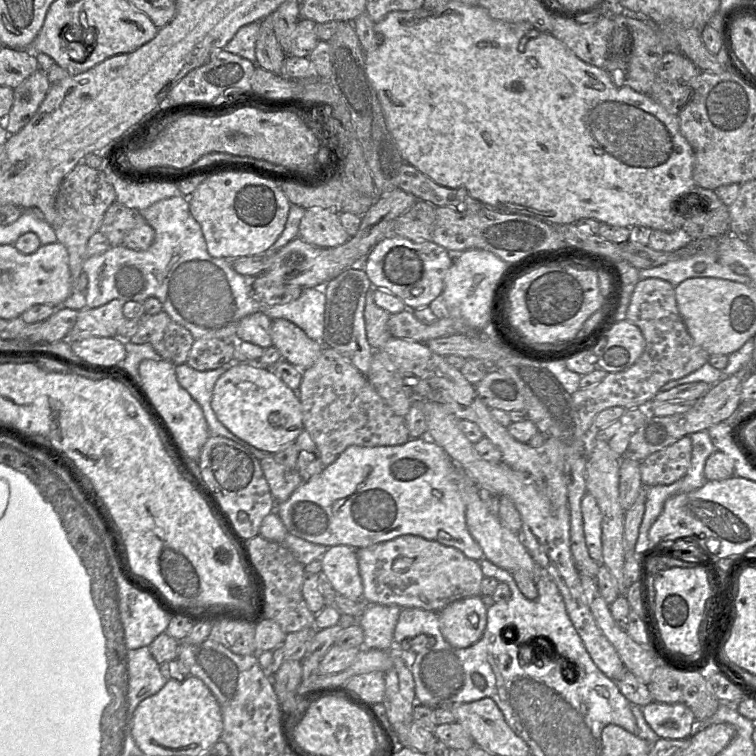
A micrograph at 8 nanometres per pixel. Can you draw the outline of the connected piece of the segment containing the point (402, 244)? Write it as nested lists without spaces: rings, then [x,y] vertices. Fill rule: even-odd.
[[[394,235],[382,237],[360,263],[373,287],[397,296],[410,310],[427,307],[442,294],[444,278],[452,264],[452,257],[442,246]]]

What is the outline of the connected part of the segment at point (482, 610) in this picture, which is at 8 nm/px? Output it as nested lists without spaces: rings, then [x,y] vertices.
[[[481,596],[455,601],[439,614],[439,628],[454,648],[467,648],[480,640],[487,624],[487,606]]]

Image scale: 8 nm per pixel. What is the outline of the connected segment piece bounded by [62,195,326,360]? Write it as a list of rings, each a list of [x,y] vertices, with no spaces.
[[[183,195],[160,200],[141,210],[141,213],[155,231],[153,244],[145,251],[131,250],[121,244],[112,246],[102,254],[87,257],[83,264],[88,279],[86,292],[71,292],[62,306],[81,311],[84,308],[98,308],[112,300],[119,300],[123,303],[129,301],[143,303],[147,298],[155,297],[162,304],[163,311],[174,322],[186,328],[194,340],[236,341],[239,353],[250,360],[259,360],[264,349],[249,342],[237,341],[235,335],[239,321],[253,313],[261,312],[271,320],[286,319],[303,330],[310,339],[322,342],[326,303],[322,288],[304,288],[298,299],[287,304],[273,306],[262,304],[254,299],[250,289],[250,280],[233,269],[231,263],[233,259],[214,258],[208,253],[201,226],[191,214],[189,202]]]

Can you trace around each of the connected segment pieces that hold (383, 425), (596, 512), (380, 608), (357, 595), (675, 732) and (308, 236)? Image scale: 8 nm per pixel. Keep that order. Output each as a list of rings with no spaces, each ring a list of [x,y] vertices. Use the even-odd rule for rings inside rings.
[[[324,346],[318,360],[302,371],[298,393],[303,427],[314,441],[324,468],[351,445],[397,446],[410,439],[405,418],[396,415],[367,377],[333,348]]]
[[[588,492],[582,498],[581,510],[585,542],[589,555],[594,561],[602,564],[602,515],[595,497]]]
[[[365,602],[364,612],[359,618],[342,614],[338,624],[341,625],[343,629],[354,624],[359,624],[364,632],[364,640],[362,644],[363,648],[391,650],[391,648],[394,646],[394,631],[401,609],[402,608],[396,605],[381,605]]]
[[[345,545],[328,548],[322,559],[322,573],[338,595],[352,601],[360,601],[363,598],[364,588],[356,549]]]
[[[651,702],[642,707],[651,729],[663,739],[686,739],[694,734],[693,711],[683,703]]]
[[[323,208],[305,211],[300,221],[298,237],[321,248],[342,245],[350,238],[340,222],[339,213]]]

